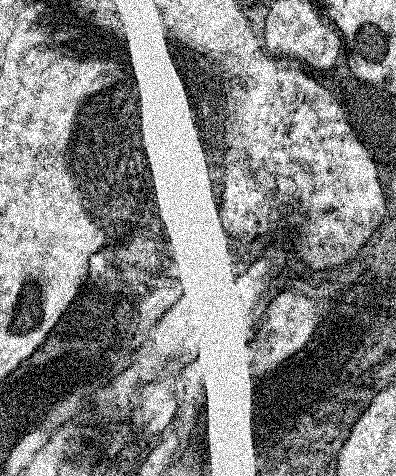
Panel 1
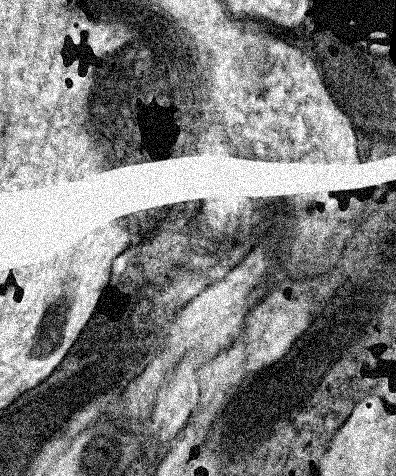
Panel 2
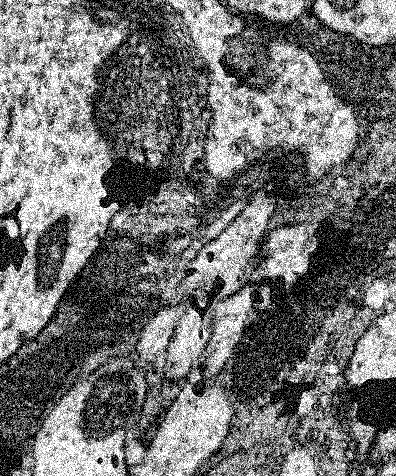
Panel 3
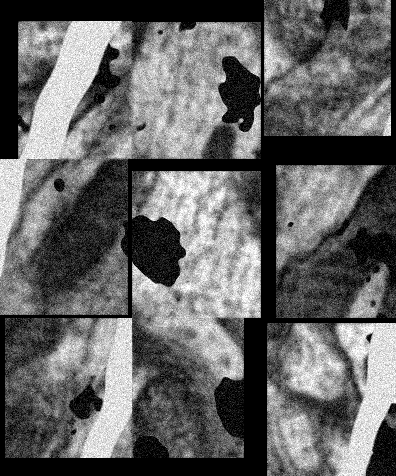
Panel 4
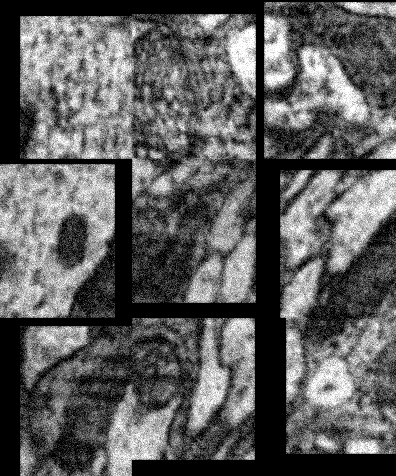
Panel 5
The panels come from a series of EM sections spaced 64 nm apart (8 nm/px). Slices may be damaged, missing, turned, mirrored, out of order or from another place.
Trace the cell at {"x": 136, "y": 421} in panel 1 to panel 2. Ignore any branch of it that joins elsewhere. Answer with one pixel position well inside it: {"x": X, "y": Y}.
{"x": 179, "y": 394}

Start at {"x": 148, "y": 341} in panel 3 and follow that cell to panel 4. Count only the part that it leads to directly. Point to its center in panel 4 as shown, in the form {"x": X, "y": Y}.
{"x": 69, "y": 355}

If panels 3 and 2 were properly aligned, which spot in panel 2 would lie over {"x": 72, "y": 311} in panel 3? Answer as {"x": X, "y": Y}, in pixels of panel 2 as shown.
{"x": 75, "y": 364}

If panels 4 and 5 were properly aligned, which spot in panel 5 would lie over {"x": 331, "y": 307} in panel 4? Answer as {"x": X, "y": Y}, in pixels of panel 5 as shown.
{"x": 89, "y": 422}

